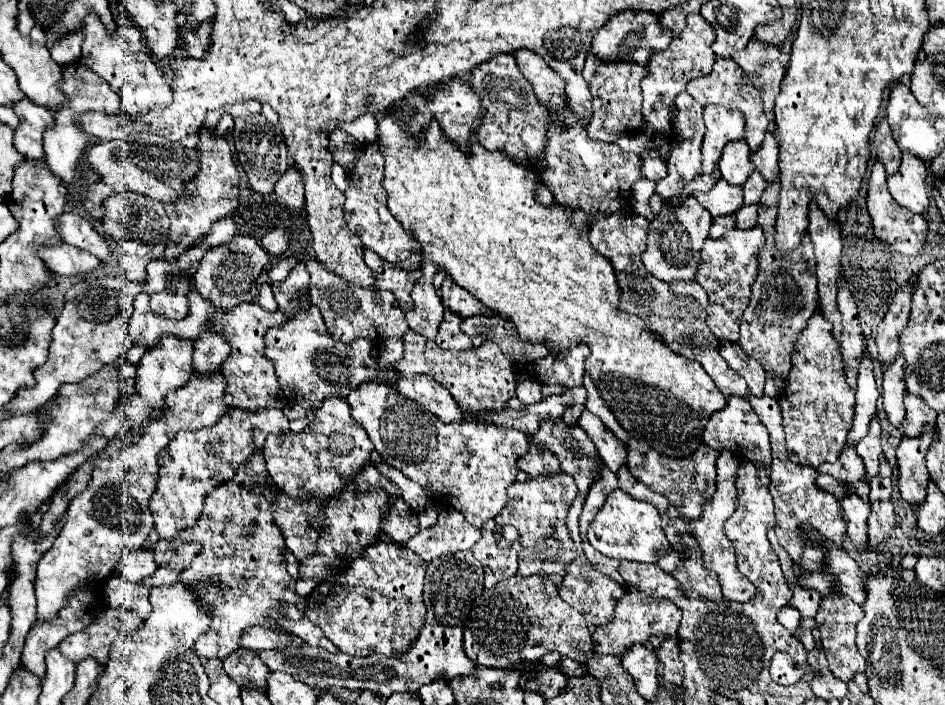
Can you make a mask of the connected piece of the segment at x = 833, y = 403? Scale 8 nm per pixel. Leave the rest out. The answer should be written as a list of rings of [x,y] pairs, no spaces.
[[[815,312],[811,316],[805,332],[799,334],[791,362],[793,362],[793,366],[791,366],[791,372],[787,376],[787,388],[779,400],[781,412],[783,412],[787,456],[795,464],[817,468],[821,462],[837,460],[837,456],[841,454],[841,450],[845,446],[847,432],[853,426],[853,408],[855,408],[855,392],[845,382],[843,358],[839,352],[839,344],[831,336],[831,324],[819,312]]]

